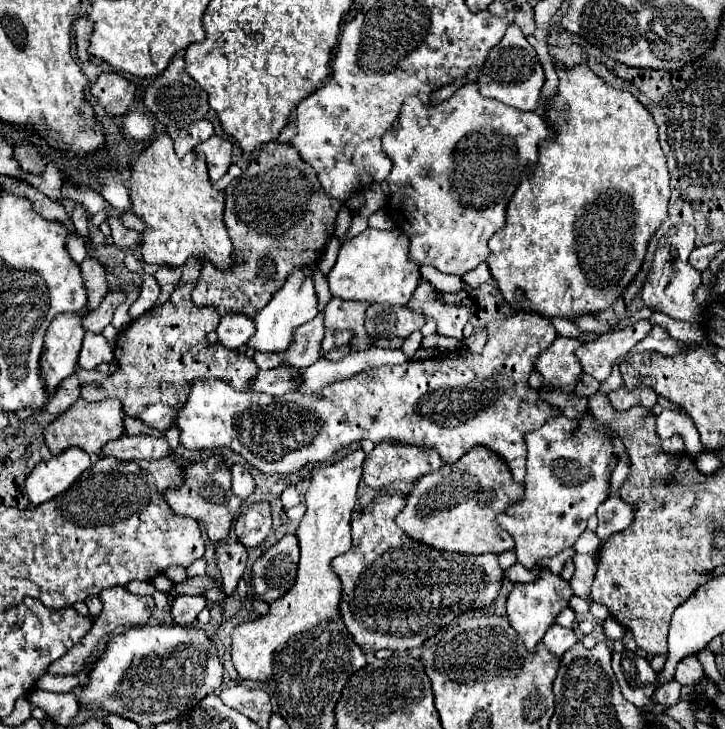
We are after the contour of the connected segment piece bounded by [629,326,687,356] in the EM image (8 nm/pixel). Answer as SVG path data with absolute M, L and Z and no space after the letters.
M653 326L651 332L629 354L637 354L637 352L659 352L659 354L665 354L665 356L675 356L675 354L681 354L683 350L687 350L685 342L675 342L661 326Z

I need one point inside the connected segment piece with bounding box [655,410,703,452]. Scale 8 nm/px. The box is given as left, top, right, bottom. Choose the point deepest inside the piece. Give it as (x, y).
(668, 423)

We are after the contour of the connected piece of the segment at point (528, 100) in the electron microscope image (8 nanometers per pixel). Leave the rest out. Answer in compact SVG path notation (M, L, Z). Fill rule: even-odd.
M509 26L503 40L497 48L493 48L483 64L483 74L479 76L481 94L487 98L495 98L503 104L515 106L519 110L537 110L539 108L539 94L545 84L545 74L541 68L541 62L533 50L533 46L527 42L523 32L517 26Z

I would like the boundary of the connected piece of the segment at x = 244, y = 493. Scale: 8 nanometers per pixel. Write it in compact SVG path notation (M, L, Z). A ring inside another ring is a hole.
M233 464L229 470L233 474L233 492L245 500L255 490L255 480L251 472L243 464Z

